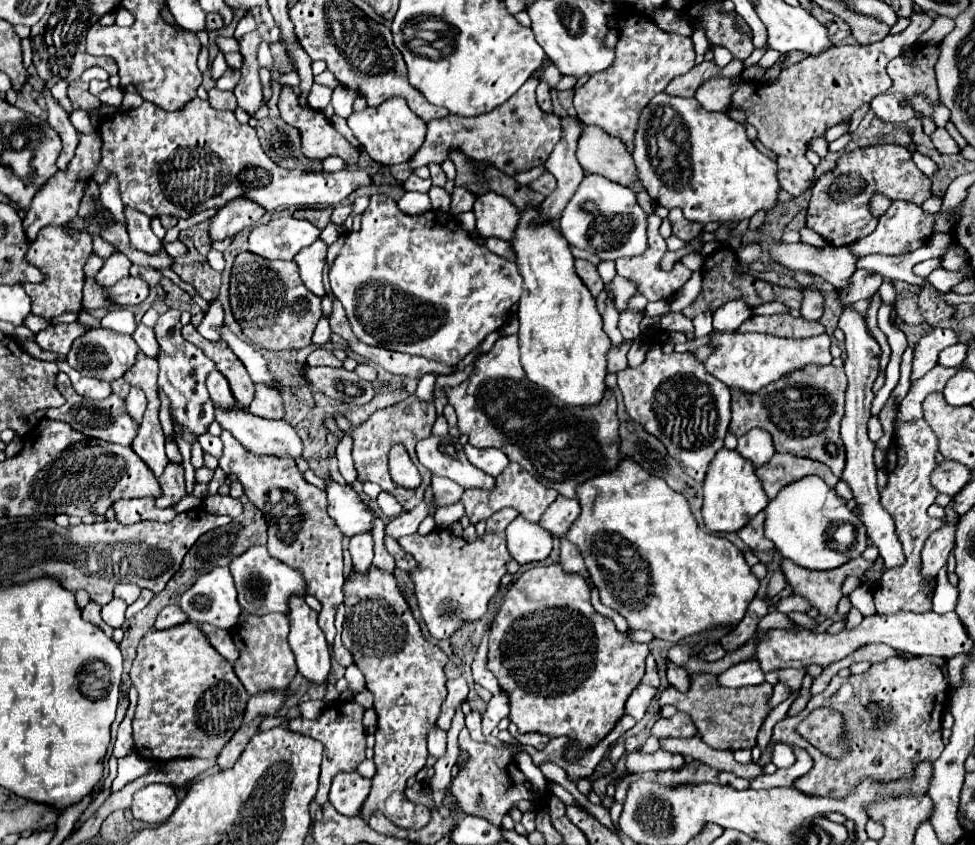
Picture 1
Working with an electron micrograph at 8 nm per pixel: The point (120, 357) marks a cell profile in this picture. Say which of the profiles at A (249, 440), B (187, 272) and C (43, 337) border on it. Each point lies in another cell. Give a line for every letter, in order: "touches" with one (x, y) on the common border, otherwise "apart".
A: apart
B: apart
C: touches (76, 338)

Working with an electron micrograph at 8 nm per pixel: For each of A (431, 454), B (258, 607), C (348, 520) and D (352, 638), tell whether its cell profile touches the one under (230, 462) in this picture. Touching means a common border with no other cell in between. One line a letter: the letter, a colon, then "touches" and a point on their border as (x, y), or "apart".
A: apart
B: touches (289, 566)
C: touches (330, 516)
D: touches (342, 592)

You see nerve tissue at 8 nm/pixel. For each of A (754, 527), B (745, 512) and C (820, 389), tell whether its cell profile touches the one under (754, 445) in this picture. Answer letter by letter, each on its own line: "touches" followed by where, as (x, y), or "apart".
A: apart
B: touches (745, 459)
C: touches (766, 431)

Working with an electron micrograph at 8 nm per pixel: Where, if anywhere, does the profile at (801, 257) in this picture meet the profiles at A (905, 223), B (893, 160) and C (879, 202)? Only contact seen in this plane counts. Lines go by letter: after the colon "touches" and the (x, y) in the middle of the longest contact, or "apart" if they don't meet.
A: touches (853, 251)
B: touches (837, 246)
C: apart

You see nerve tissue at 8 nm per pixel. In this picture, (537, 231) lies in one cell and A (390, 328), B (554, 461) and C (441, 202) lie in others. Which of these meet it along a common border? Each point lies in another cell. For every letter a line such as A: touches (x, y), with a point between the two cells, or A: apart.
A: touches (522, 285)
B: touches (548, 390)
C: apart

